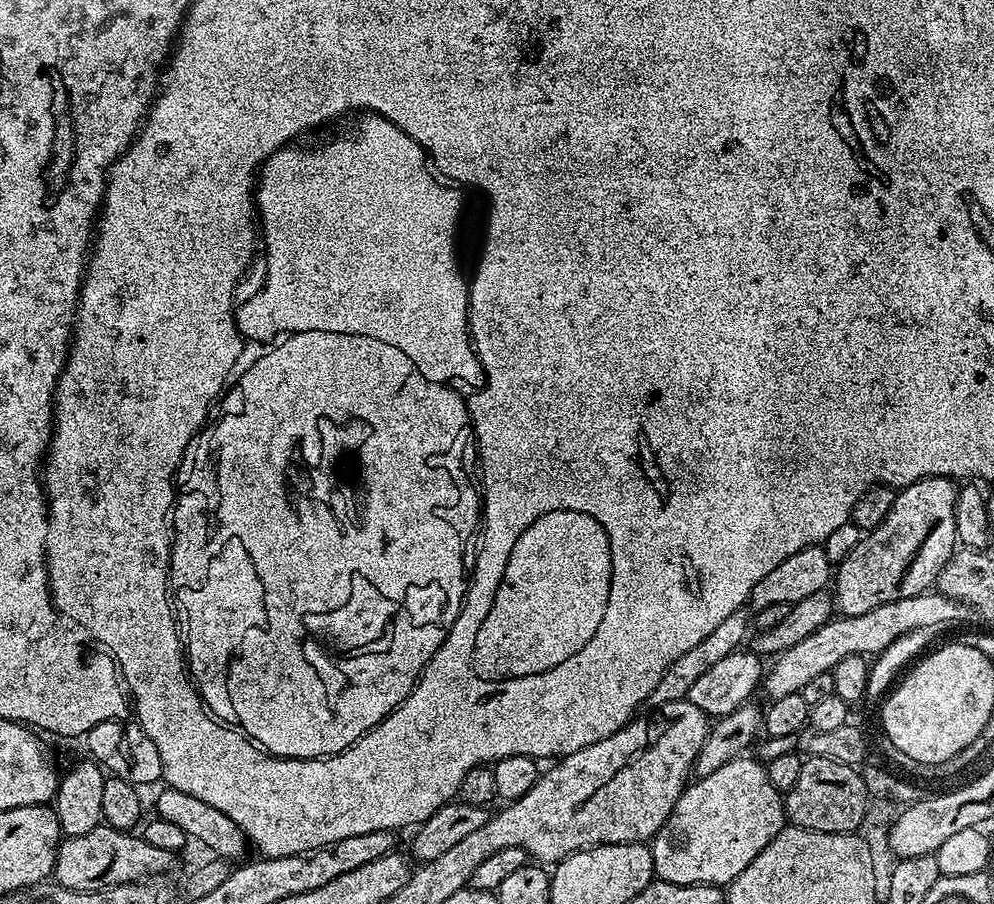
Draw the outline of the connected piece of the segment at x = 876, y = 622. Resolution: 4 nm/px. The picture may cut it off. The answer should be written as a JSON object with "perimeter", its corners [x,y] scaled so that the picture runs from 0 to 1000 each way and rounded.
{"perimeter":[[[935,653],[929,655],[927,659],[903,662],[903,666],[891,666],[891,670],[883,670],[883,675],[875,675],[875,679],[838,684],[823,697],[819,697],[819,701],[807,706],[807,710],[795,715],[795,719],[784,722],[776,731],[767,753],[767,765],[773,769],[774,775],[791,772],[791,768],[806,767],[808,760],[818,750],[836,744],[837,739],[843,737],[843,732],[847,732],[847,728],[880,727],[912,699],[926,696],[938,697],[941,690],[968,685],[970,677],[972,678],[971,669],[965,664],[958,664],[943,653]]]}

